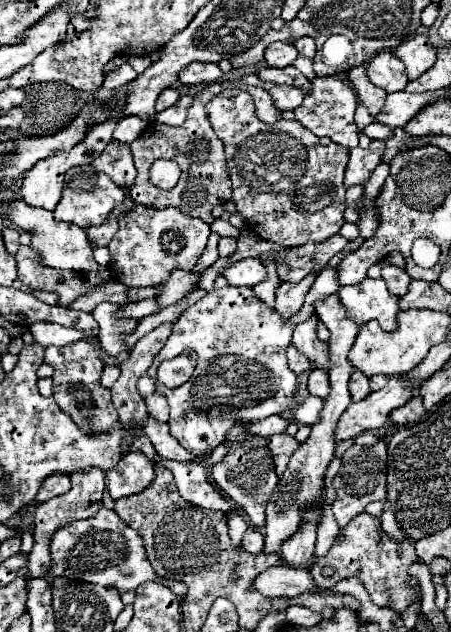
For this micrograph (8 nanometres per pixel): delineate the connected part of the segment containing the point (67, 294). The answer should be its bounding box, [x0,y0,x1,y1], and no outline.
[17,247,93,305]

